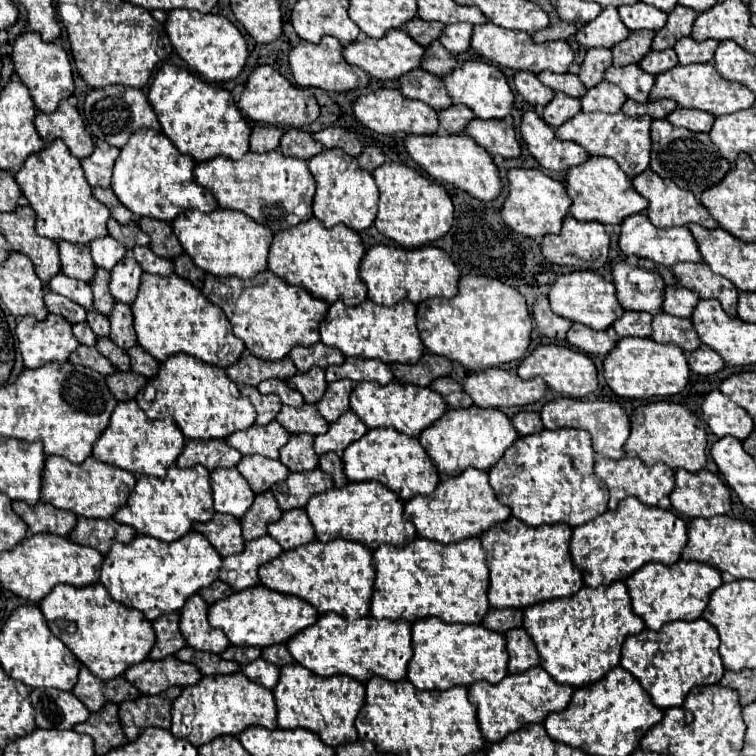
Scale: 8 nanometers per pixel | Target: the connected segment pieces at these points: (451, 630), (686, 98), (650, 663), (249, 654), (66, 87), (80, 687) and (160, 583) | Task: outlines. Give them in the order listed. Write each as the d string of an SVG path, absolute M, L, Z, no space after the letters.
M435 616L413 622L413 658L407 666L407 680L417 690L447 690L453 686L469 686L477 680L485 680L489 684L497 684L507 676L507 660L509 654L505 650L505 636L485 630L481 624L447 624Z
M689 64L689 66L675 66L659 76L655 76L655 86L649 94L649 100L661 100L661 98L671 98L675 100L681 108L697 108L711 112L715 116L721 114L731 114L745 110L755 104L753 92L749 92L745 86L737 82L729 82L723 76L717 74L713 64Z
M697 618L693 622L669 622L664 625L659 632L653 630L643 630L635 636L629 636L623 644L623 654L621 654L621 666L631 672L643 690L651 696L651 702L659 708L673 708L681 706L685 696L693 686L705 686L705 684L717 684L725 672L721 656L717 652L719 648L719 634L717 630L703 618Z
M227 646L227 650L221 654L221 658L225 660L235 660L239 664L247 664L251 660L257 660L261 656L261 650L257 650L255 646Z
M27 30L15 38L11 58L13 58L15 72L21 78L21 82L29 88L37 110L53 112L57 110L59 100L73 94L73 70L71 70L69 56L61 44L43 42L37 32Z
M81 666L77 676L77 686L71 690L91 712L97 712L105 702L123 702L123 700L135 700L139 696L139 690L125 680L123 676L117 676L113 680L103 682L101 678L93 676L87 666Z
M193 530L171 544L151 536L135 536L129 544L113 544L113 550L105 554L101 584L113 598L117 598L117 602L141 610L145 618L153 622L161 614L181 610L189 596L217 580L219 568L221 556L217 550L203 538L203 534Z

